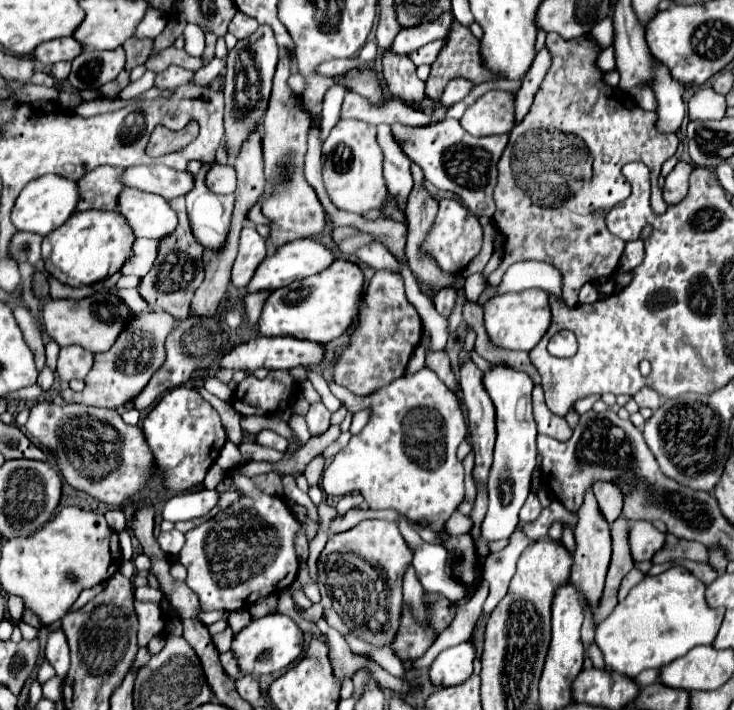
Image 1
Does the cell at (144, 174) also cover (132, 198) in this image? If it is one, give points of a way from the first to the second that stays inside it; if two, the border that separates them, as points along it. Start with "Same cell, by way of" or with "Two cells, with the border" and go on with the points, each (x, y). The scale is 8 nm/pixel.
Two cells, with the border (125, 188), (129, 186), (134, 187), (135, 189), (140, 189), (141, 191), (156, 193), (158, 196), (165, 197), (165, 199), (170, 202)

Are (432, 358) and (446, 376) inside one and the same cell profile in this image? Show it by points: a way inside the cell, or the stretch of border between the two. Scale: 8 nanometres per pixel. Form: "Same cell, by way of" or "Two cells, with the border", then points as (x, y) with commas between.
Same cell, by way of (438, 367)

